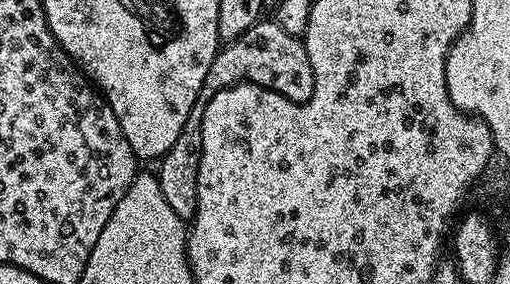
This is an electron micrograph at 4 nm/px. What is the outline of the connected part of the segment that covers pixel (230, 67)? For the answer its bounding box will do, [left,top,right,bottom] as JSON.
[157,19,314,223]

